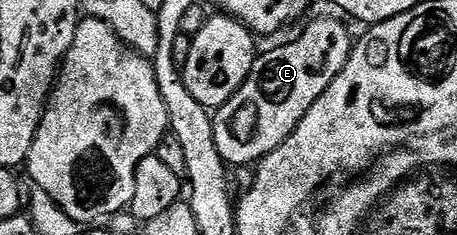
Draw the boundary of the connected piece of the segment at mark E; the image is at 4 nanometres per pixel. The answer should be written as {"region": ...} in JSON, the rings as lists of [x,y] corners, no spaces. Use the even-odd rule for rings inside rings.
{"region":[[[333,16],[311,21],[290,44],[281,44],[270,52],[262,51],[243,86],[212,113],[215,145],[225,164],[253,166],[275,151],[297,129],[299,122],[303,122],[307,110],[335,82],[343,66],[347,66],[355,36],[349,33],[344,19]]]}

